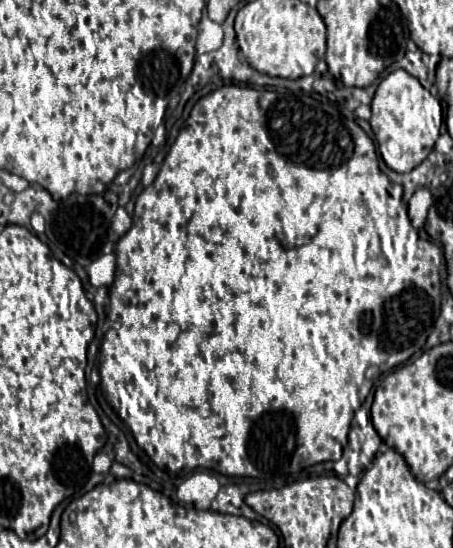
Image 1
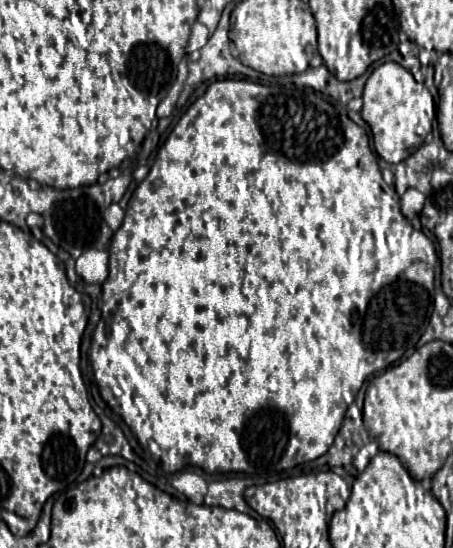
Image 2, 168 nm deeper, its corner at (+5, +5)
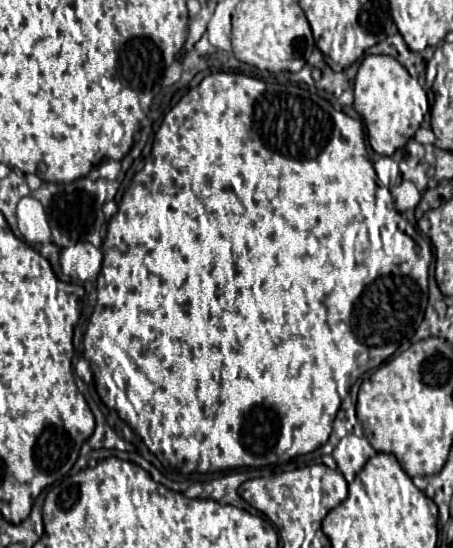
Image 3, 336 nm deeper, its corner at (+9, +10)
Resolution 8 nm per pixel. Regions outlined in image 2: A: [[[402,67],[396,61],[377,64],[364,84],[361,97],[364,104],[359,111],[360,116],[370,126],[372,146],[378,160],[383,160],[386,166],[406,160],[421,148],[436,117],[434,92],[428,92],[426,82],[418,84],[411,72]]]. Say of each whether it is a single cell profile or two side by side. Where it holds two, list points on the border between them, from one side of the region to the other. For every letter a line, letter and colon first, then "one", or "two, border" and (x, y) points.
A: one

